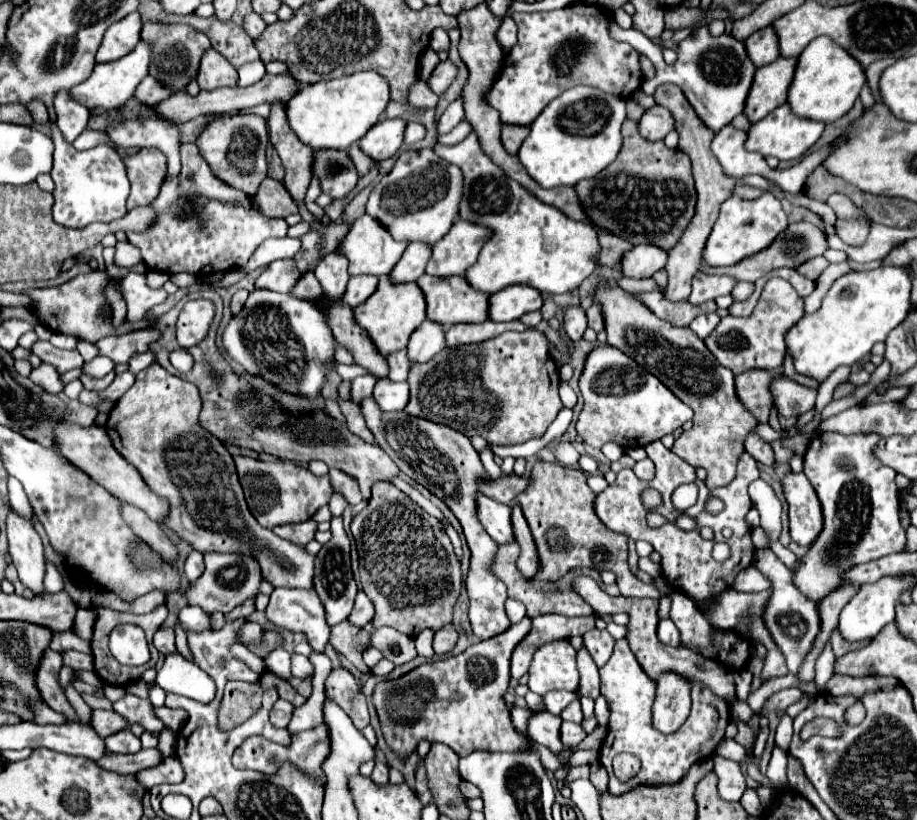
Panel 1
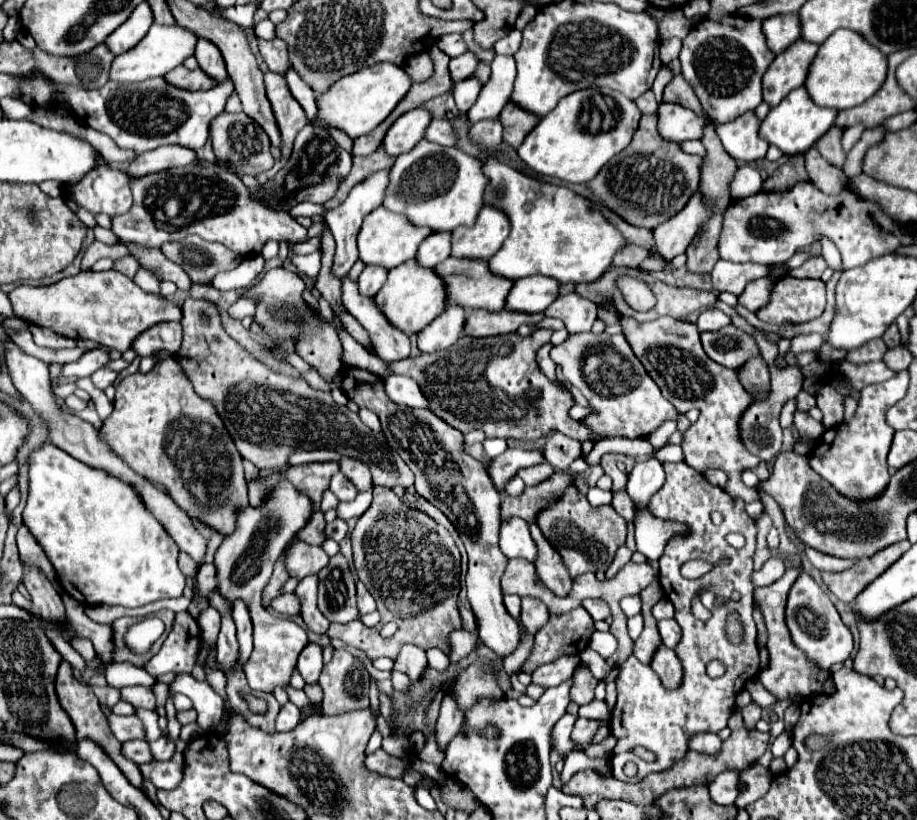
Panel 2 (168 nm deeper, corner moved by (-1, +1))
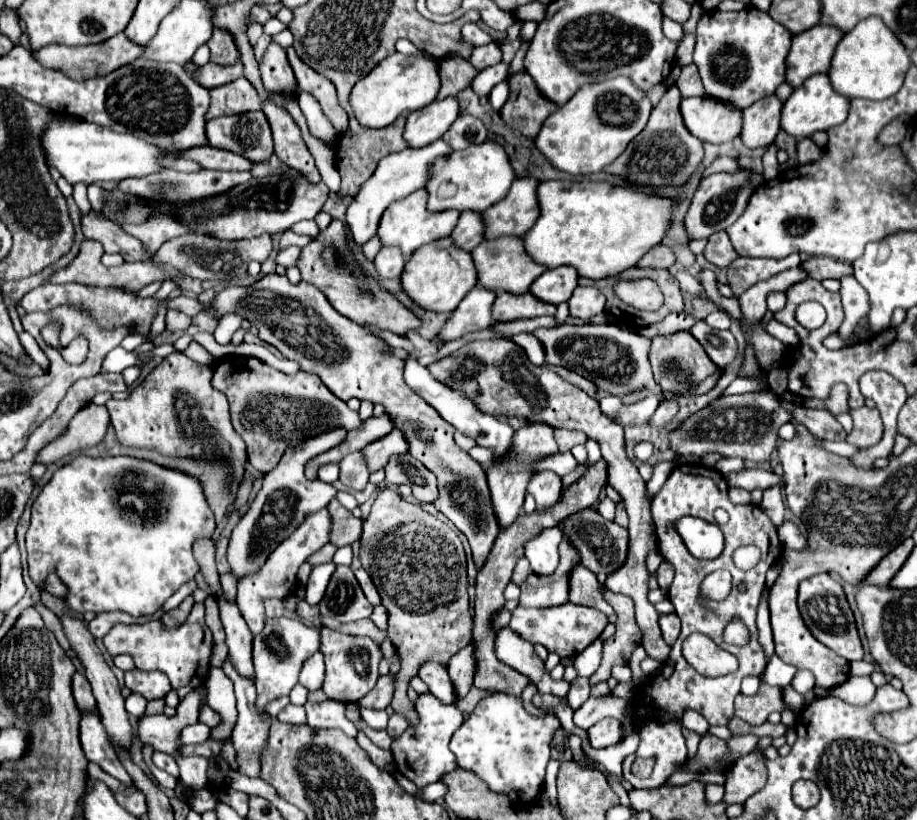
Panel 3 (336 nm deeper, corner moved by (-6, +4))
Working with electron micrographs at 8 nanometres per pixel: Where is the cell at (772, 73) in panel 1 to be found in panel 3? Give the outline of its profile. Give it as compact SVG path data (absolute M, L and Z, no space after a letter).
M815 25L793 37L791 51L787 55L787 83L799 87L807 77L815 73L827 73L833 51L843 39L839 27Z

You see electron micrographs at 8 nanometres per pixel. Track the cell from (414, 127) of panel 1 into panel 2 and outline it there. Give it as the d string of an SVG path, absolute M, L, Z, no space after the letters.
M432 120L430 126L426 128L426 140L436 142L440 146L454 146L456 134L448 120Z

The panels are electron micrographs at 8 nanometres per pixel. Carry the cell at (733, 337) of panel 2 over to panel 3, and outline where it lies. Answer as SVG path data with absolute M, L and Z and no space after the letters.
M697 321L689 333L703 345L711 361L719 367L727 367L737 355L737 343L731 331L719 331L709 327L705 321Z

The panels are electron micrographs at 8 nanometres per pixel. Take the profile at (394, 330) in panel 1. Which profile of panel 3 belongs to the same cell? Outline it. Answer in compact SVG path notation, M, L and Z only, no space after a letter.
M445 237L419 247L419 251L411 255L401 275L401 283L407 295L423 309L453 311L459 305L459 301L479 283L479 279L477 279L477 269L471 253L459 251L453 239Z

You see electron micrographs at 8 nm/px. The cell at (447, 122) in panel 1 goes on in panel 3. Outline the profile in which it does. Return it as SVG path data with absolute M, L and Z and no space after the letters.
M497 63L493 67L487 67L483 71L479 71L479 75L473 79L473 89L477 91L477 95L489 95L489 91L503 79L507 79L509 75L509 63Z

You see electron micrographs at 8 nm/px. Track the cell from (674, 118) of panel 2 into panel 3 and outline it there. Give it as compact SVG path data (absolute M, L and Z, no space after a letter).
M689 97L681 101L681 113L683 113L683 121L687 125L687 129L691 131L691 135L695 135L697 139L705 141L705 143L727 143L733 141L735 137L739 137L743 119L741 119L741 111L733 105L733 103L721 103L719 99L711 99L711 97Z

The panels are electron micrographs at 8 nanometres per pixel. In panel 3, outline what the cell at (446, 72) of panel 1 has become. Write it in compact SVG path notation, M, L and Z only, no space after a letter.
M491 43L491 45L483 45L483 47L475 47L469 63L475 67L475 69L485 69L485 67L491 67L491 65L497 65L501 61L501 47L497 43Z

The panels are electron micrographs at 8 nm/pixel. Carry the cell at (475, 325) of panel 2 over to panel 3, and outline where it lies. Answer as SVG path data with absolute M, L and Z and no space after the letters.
M529 291L523 295L509 295L499 293L493 303L493 321L513 321L525 317L541 317L541 315L555 315L557 307L551 303L539 303L535 295Z

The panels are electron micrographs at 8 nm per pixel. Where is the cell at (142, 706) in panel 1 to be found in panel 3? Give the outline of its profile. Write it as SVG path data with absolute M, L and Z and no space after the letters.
M139 669L125 671L125 685L133 693L143 695L147 701L163 699L171 691L167 675L163 675L161 671L139 671Z

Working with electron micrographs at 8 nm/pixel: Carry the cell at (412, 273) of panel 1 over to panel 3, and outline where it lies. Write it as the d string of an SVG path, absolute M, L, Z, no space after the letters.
M463 211L451 237L455 239L455 245L459 249L471 251L483 241L483 231L485 231L483 215L475 213L475 211Z

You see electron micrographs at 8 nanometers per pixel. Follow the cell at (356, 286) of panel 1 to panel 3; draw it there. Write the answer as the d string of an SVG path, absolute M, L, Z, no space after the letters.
M383 247L375 257L375 265L381 277L399 277L405 267L405 257L399 247Z

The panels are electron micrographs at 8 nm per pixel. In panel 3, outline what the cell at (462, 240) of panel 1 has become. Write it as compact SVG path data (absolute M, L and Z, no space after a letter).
M517 177L513 181L509 195L483 213L485 223L487 223L485 239L497 239L501 235L523 237L535 225L535 221L539 217L539 203L537 203L537 187L539 187L539 183L541 181L535 179L535 177Z

